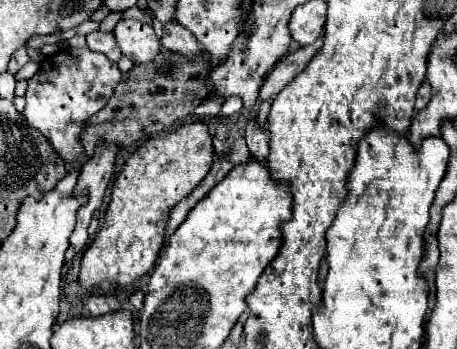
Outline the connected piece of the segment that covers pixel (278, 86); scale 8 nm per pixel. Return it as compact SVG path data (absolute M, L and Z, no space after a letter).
M319 36L313 44L303 46L291 54L287 54L275 68L273 72L265 78L263 86L261 86L261 98L275 98L299 72L303 72L303 68L309 64L309 60L321 50L323 46L323 36Z

